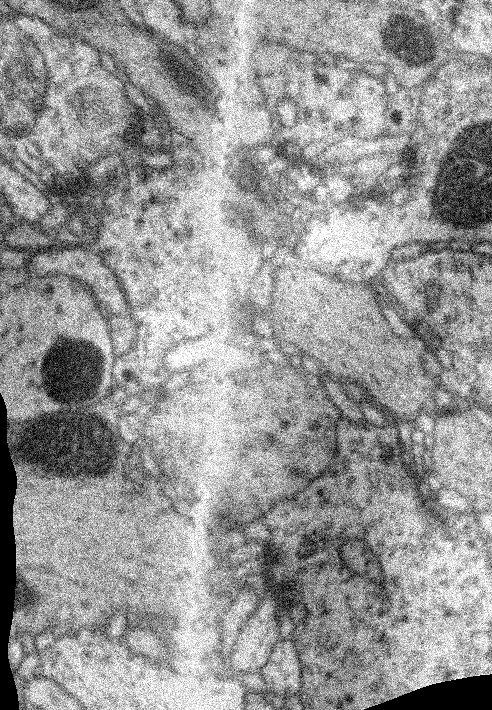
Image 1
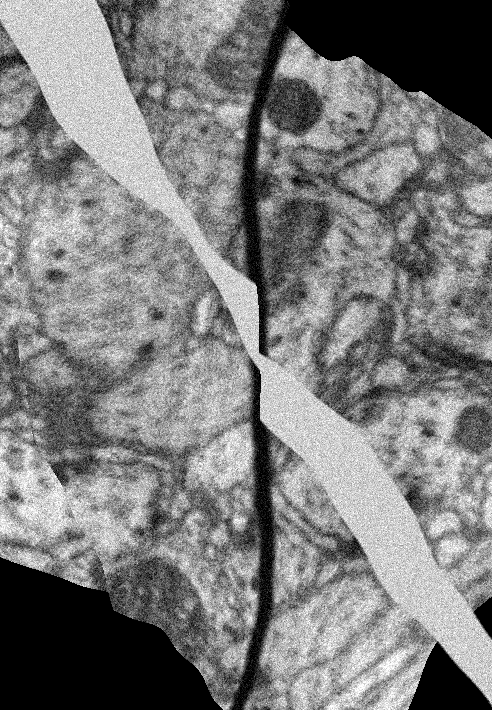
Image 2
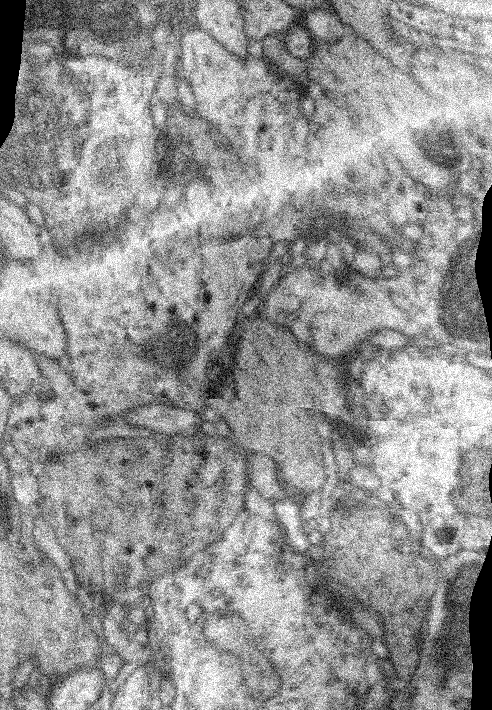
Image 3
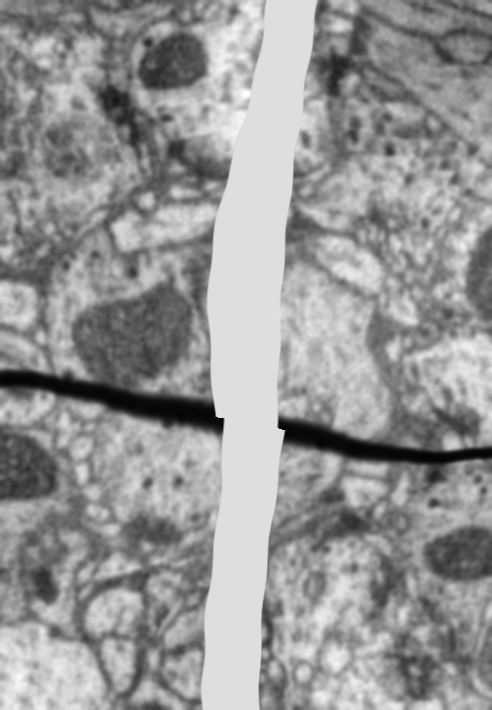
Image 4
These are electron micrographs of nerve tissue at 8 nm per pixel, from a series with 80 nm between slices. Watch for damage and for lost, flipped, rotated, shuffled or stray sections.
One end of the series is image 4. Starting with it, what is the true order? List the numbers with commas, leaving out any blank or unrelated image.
4, 2, 3, 1

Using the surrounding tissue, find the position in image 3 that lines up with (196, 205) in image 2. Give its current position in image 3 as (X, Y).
(106, 472)

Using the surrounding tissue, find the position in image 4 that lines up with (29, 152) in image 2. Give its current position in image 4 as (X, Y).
(163, 560)

